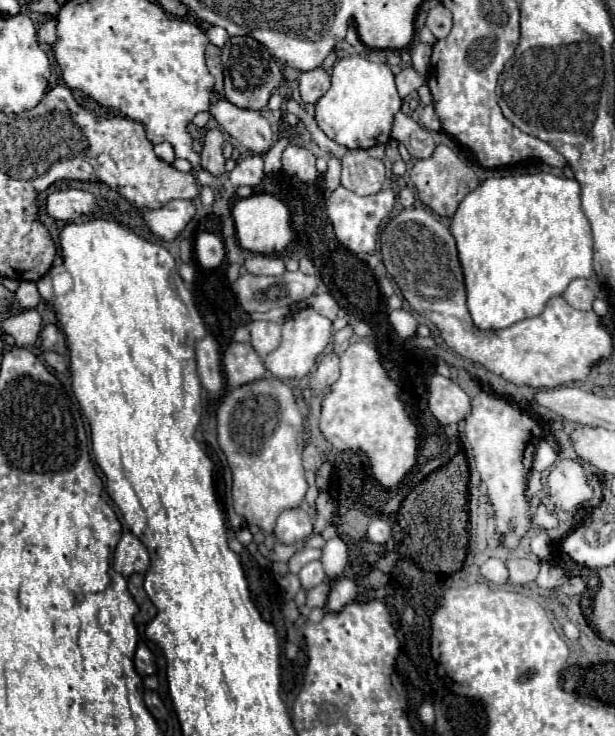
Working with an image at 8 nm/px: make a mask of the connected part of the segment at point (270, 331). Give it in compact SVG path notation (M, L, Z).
M252 322L250 324L250 344L264 358L280 344L280 326L274 322Z

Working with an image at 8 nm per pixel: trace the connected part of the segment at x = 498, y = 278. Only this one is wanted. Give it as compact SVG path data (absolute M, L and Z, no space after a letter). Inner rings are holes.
M548 172L488 178L460 202L452 216L450 232L458 244L468 290L468 310L480 330L498 330L538 316L546 302L552 296L560 296L572 280L594 276L590 222L580 208L580 184L574 178Z

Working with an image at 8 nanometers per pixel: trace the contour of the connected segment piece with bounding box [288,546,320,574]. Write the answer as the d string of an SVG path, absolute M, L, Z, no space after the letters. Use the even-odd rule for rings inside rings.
M304 546L304 548L296 550L296 554L288 560L290 572L292 572L292 574L298 574L298 570L300 570L304 564L308 564L308 562L312 562L312 560L318 560L318 558L320 558L320 550L318 550L318 548Z

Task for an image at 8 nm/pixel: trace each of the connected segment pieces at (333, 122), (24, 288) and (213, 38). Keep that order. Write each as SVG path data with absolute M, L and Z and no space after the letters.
M346 56L332 66L330 80L330 90L316 102L316 122L320 130L340 146L352 150L386 144L390 140L394 114L400 110L400 96L390 66L360 56Z
M20 282L20 288L16 292L16 308L30 310L30 308L36 308L40 300L42 298L40 298L34 282Z
M210 26L208 32L206 32L206 36L208 36L208 40L210 40L214 46L218 46L218 48L222 48L224 42L228 40L228 32L226 32L224 28L220 28L220 26Z

